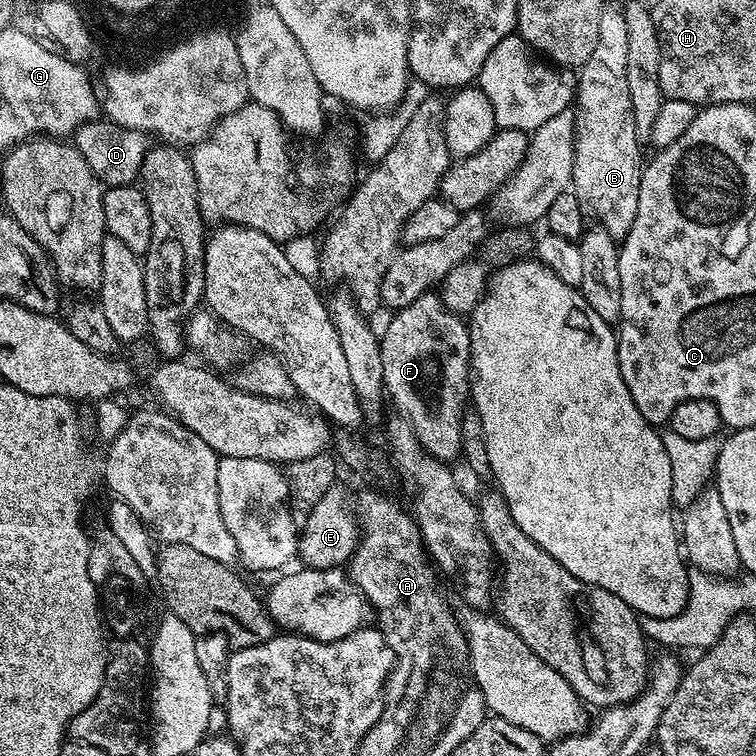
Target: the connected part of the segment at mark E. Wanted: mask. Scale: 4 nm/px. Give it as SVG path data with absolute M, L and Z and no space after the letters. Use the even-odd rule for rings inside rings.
M333 482L330 490L322 494L318 502L303 517L302 527L298 532L298 560L303 567L330 570L344 568L356 547L360 545L362 524L358 519L354 500L348 497L348 492L339 482Z

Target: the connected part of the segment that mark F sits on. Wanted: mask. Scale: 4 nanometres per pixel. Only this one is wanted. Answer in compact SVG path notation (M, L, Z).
M431 290L395 313L380 346L387 399L414 426L418 442L431 456L452 462L461 455L463 416L470 404L472 351L467 323Z

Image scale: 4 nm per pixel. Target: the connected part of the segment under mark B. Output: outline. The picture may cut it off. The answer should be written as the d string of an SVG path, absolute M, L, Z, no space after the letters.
M605 3L602 16L598 18L598 42L594 42L590 58L586 58L586 62L578 70L574 108L576 149L571 187L580 203L590 213L591 219L601 224L617 242L623 241L630 226L634 226L634 214L638 214L642 159L640 160L641 141L634 126L634 110L630 106L630 86L626 86L626 18L619 3Z

